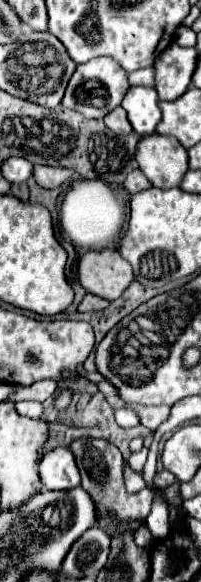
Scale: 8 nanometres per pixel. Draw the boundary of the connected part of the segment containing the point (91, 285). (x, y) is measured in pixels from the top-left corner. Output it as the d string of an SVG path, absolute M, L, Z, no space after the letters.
M88 251L78 261L80 285L102 299L114 301L134 281L132 265L116 251Z

